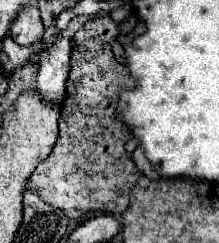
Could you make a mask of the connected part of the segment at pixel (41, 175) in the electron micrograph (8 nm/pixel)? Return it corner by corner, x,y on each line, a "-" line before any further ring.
110,16
88,20
74,34
60,134
48,158
26,182
28,190
37,192
44,202
62,210
68,218
80,218
90,210
122,214
128,208
130,190
142,176
126,152
128,126
116,114
118,94
124,88
134,88
128,68
114,58
110,46
118,34
118,24

